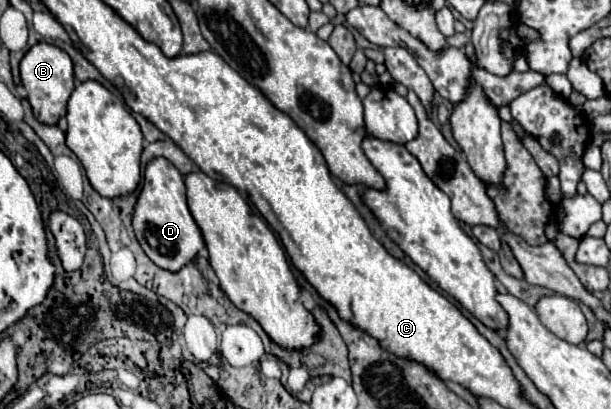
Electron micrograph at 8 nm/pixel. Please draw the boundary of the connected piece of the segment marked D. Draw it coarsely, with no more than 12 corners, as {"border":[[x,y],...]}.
{"border":[[152,159],[132,225],[144,253],[180,271],[206,247],[184,177]]}

